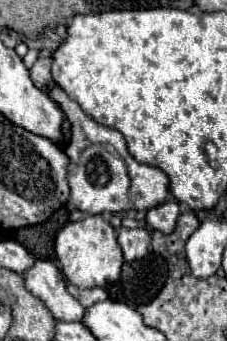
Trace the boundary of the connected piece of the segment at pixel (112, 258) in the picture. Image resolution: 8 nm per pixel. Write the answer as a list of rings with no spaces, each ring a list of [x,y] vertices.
[[[85,216],[81,222],[69,222],[55,240],[55,254],[67,282],[77,288],[97,288],[117,282],[121,278],[123,254],[117,242],[115,228],[103,216]]]

